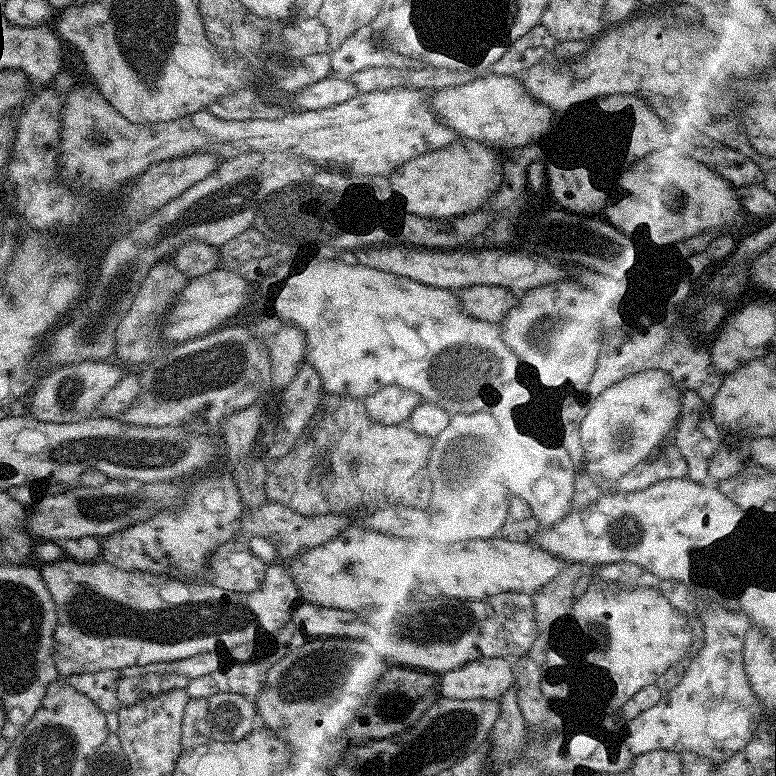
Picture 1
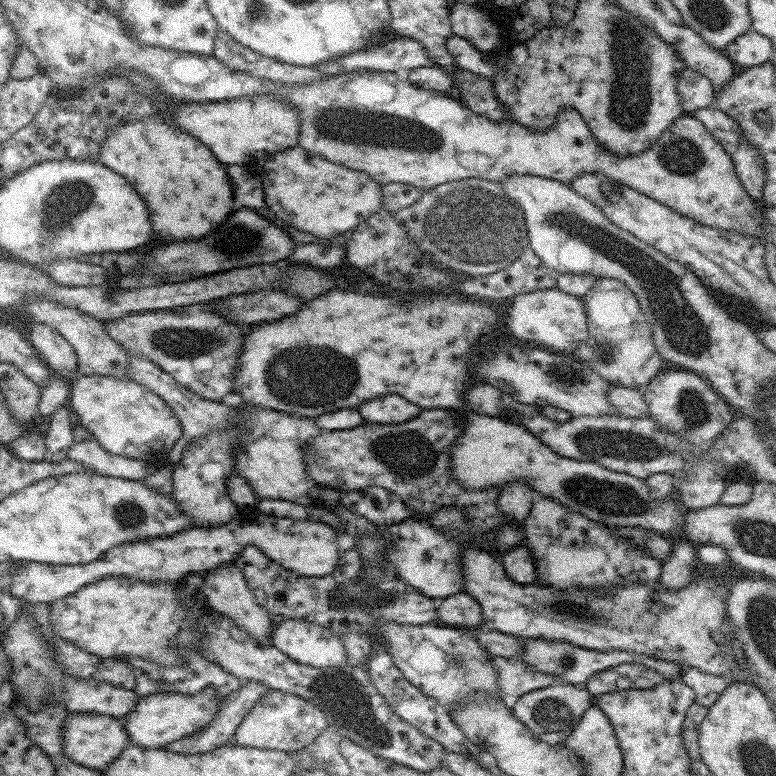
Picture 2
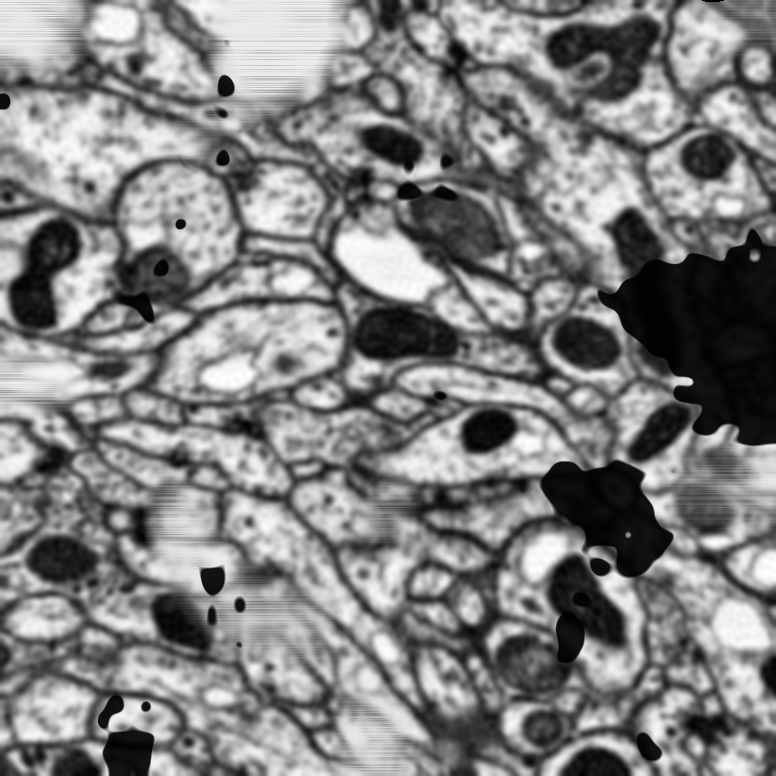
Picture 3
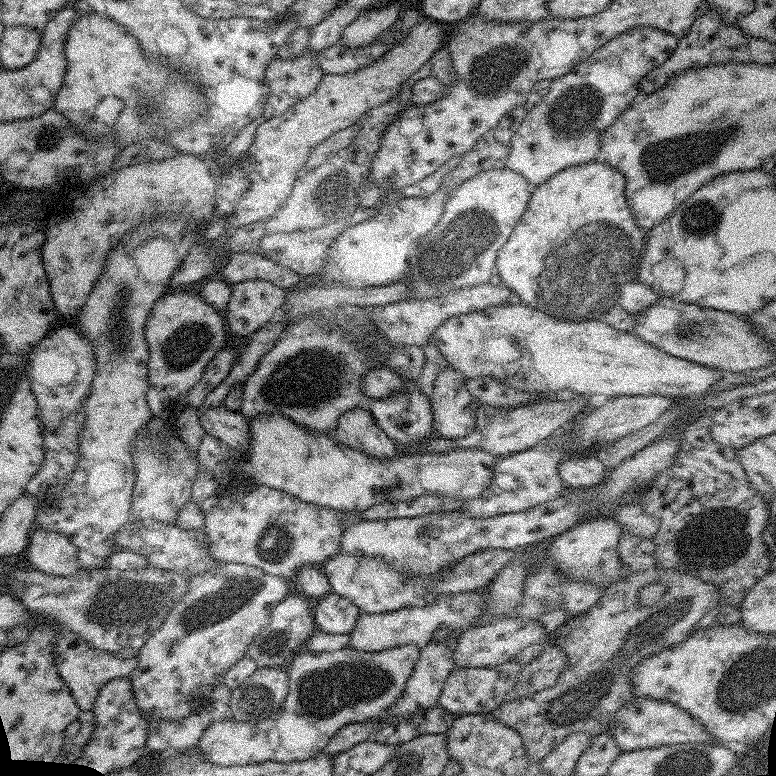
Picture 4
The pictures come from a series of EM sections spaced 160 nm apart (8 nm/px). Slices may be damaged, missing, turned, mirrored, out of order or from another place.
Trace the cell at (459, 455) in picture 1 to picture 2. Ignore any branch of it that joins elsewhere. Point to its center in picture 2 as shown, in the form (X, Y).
(268, 453)

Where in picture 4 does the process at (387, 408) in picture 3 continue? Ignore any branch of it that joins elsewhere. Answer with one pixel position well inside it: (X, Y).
(358, 430)

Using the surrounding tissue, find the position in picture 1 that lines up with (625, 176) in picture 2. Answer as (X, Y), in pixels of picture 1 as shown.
(152, 159)

